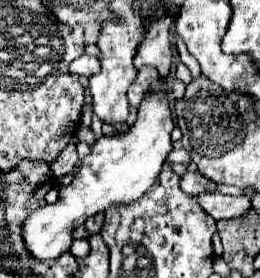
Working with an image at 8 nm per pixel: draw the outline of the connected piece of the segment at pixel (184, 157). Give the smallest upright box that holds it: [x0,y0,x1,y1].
[167,142,191,164]

